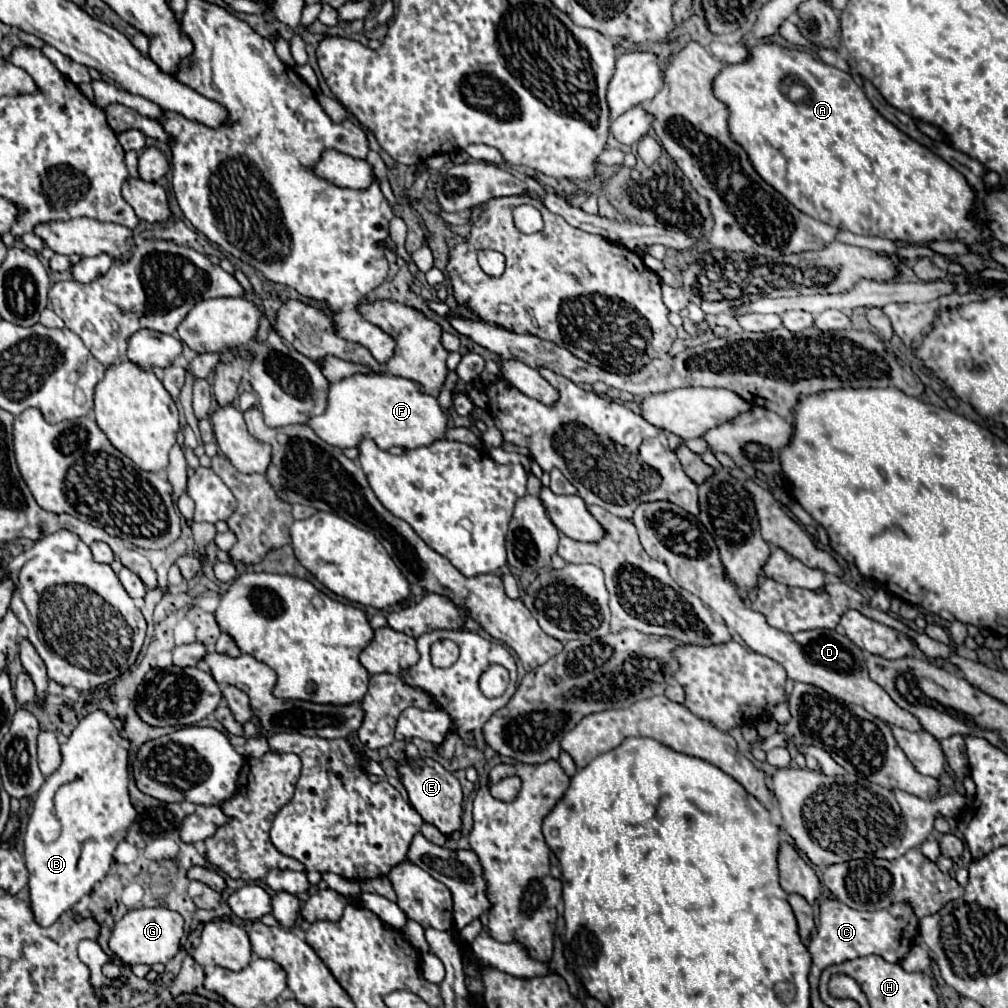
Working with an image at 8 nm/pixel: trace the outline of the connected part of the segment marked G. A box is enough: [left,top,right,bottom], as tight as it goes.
[109,908,183,964]

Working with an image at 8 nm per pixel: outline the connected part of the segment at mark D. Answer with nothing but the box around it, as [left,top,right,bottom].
[633,502,921,732]

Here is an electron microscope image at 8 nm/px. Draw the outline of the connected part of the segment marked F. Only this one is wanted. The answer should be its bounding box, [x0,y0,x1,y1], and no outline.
[305,374,447,450]

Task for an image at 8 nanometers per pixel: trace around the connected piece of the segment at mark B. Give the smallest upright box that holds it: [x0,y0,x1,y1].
[23,712,137,926]

